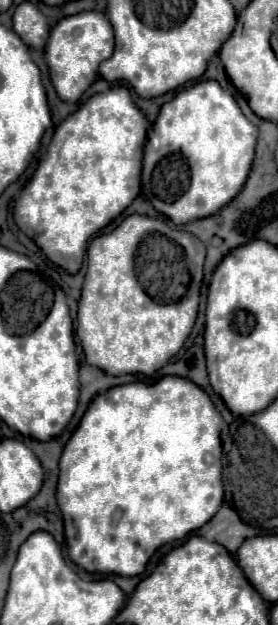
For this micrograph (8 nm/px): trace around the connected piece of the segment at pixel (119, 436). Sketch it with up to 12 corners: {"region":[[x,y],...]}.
{"region":[[194,382],[98,394],[64,446],[68,558],[138,576],[224,501]]}

